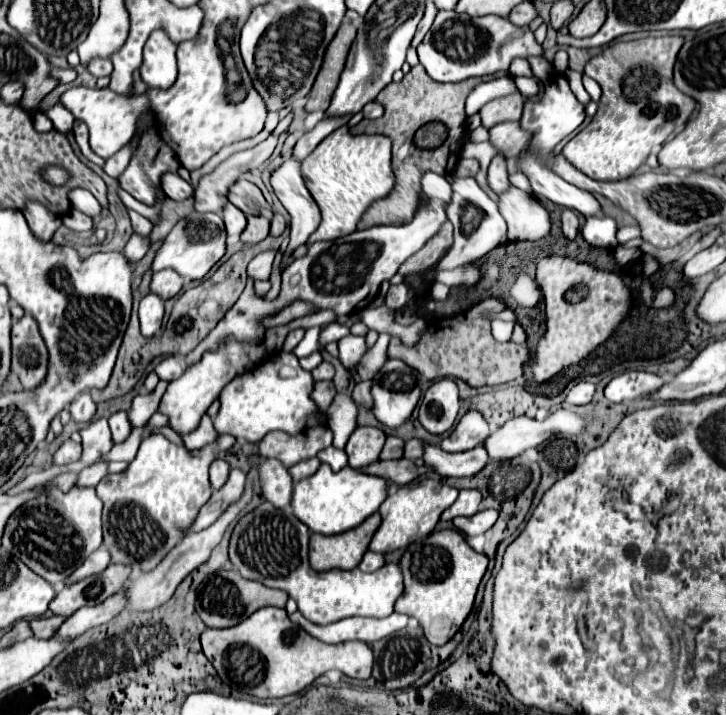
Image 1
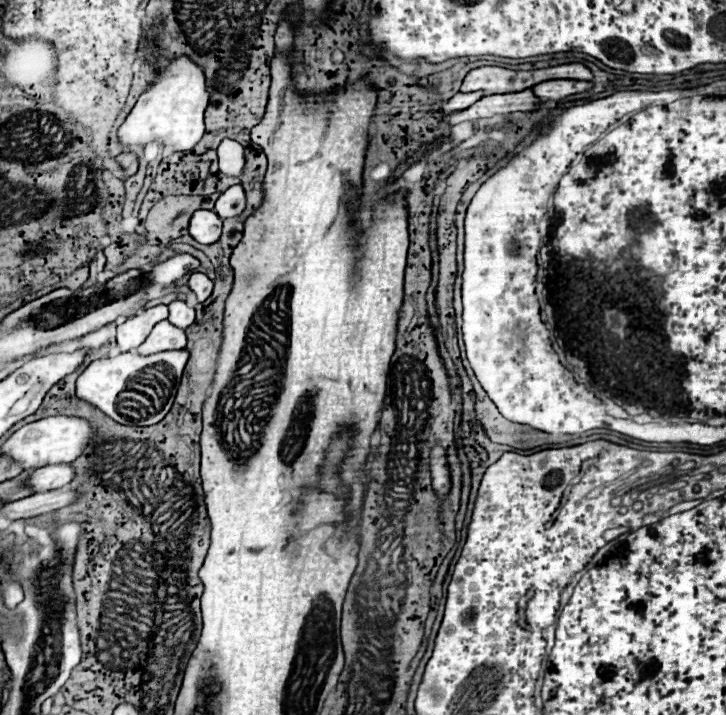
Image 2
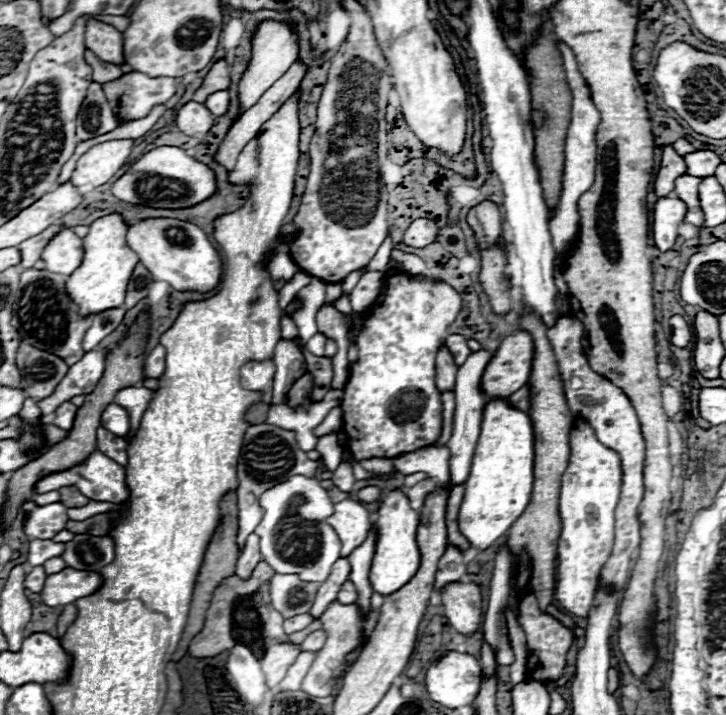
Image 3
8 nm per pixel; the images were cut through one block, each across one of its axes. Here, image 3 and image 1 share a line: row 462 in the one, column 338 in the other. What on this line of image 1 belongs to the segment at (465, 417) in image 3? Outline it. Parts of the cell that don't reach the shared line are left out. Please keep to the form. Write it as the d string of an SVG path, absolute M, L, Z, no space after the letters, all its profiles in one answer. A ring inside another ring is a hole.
M328 446L328 448L320 450L320 454L316 454L316 458L318 458L320 462L330 464L330 468L332 468L334 472L342 470L344 466L348 466L348 462L346 462L346 452L344 452L344 450L338 450L338 448L334 448L334 446Z

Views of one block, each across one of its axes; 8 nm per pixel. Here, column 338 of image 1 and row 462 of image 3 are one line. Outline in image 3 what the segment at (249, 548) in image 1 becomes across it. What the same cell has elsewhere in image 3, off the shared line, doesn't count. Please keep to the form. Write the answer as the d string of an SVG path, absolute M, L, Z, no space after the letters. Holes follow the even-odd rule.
M574 428L570 432L570 464L562 478L560 518L562 532L558 538L556 566L556 600L576 616L586 618L598 586L598 576L614 544L614 510L620 498L622 466L620 456L594 438L592 428Z

